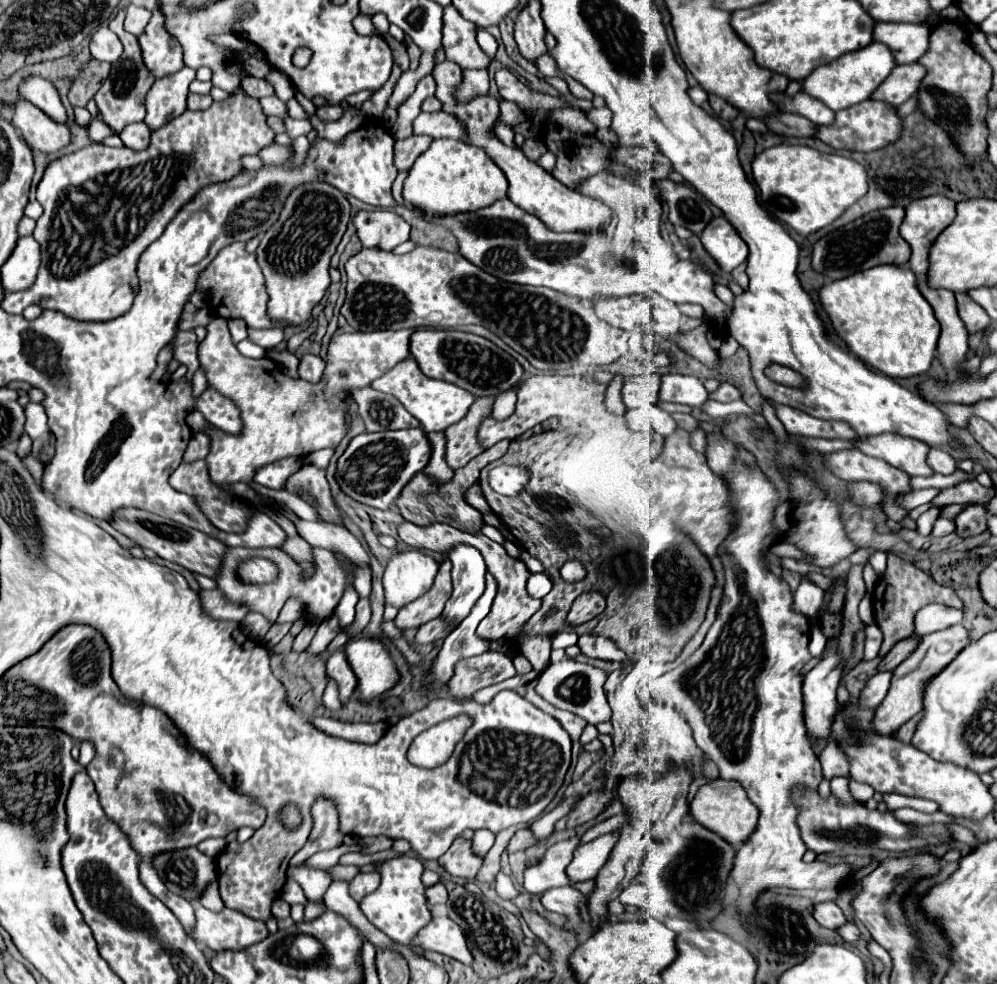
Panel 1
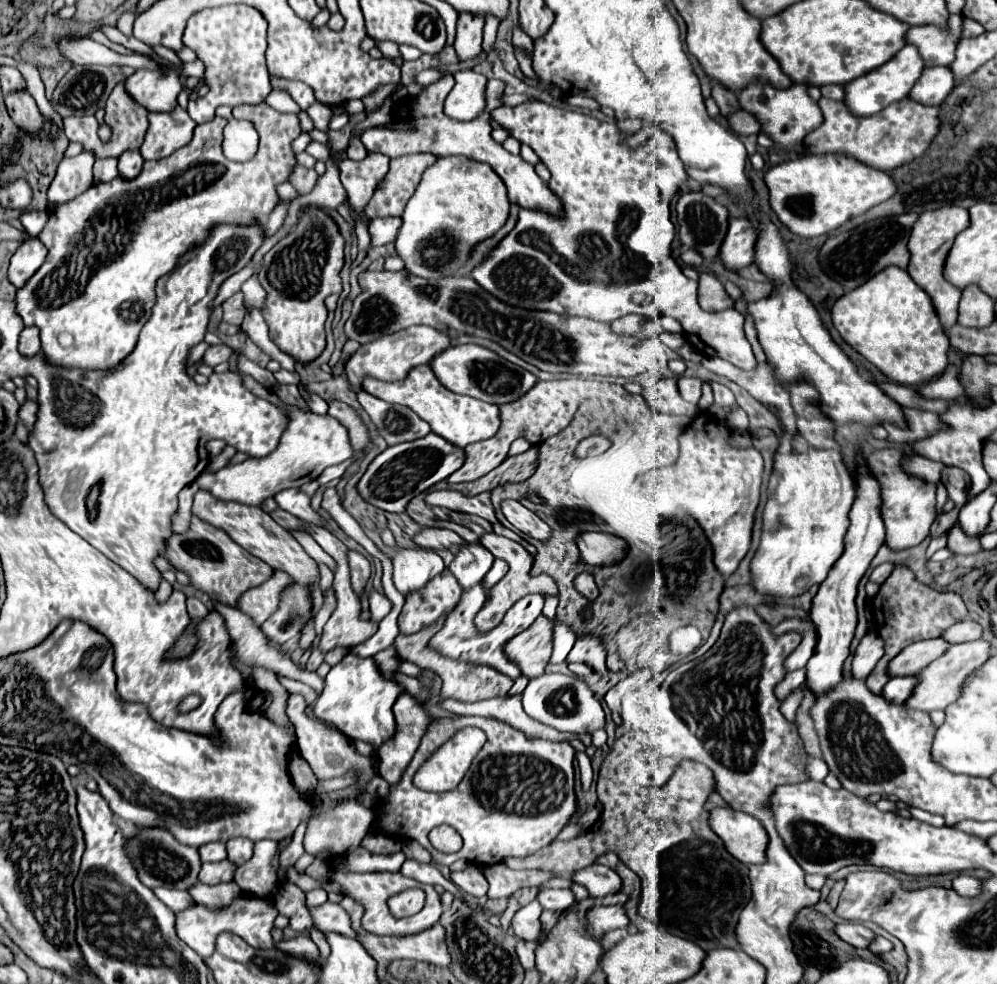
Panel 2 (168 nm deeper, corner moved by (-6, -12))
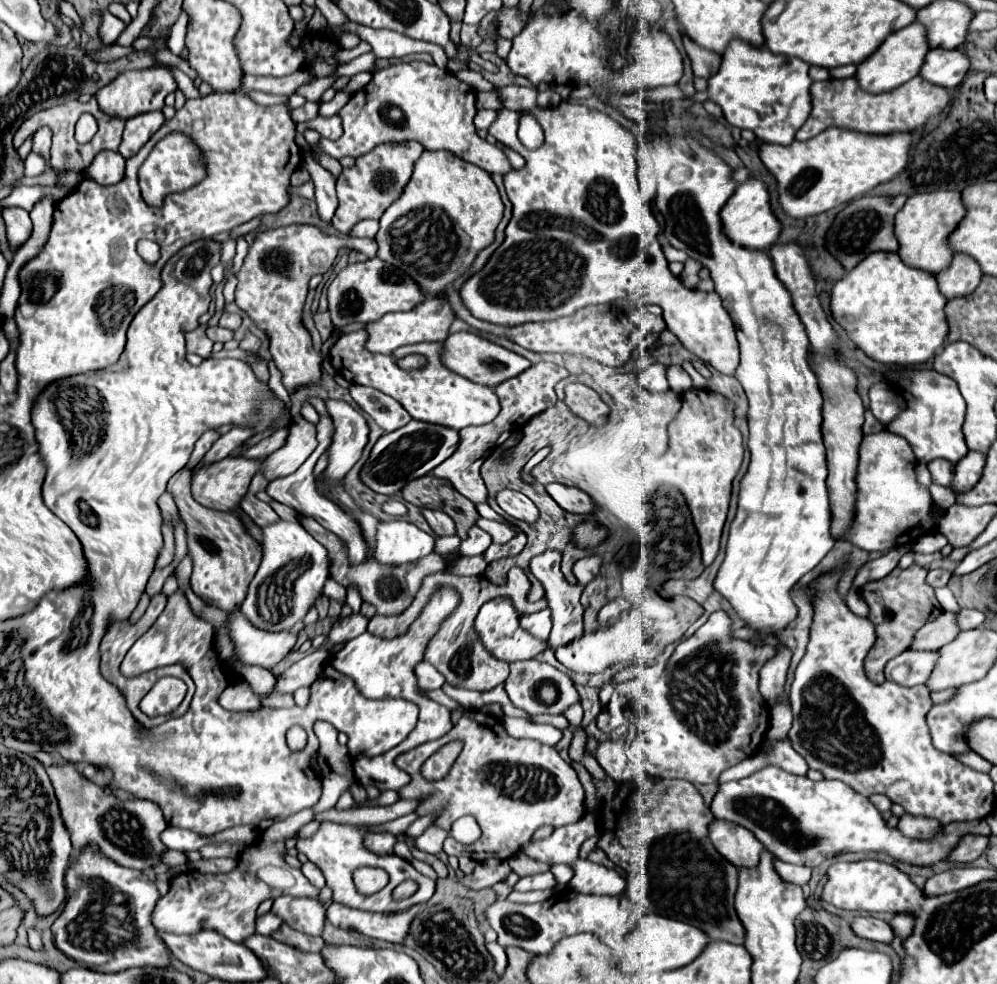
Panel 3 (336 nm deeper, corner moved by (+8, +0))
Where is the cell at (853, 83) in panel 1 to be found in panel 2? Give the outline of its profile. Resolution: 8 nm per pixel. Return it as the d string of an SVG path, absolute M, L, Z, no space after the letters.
M906 45L904 49L900 49L888 63L884 63L882 67L850 81L846 85L846 105L850 107L850 111L854 115L874 115L878 111L882 111L882 107L888 107L890 103L896 103L900 99L906 99L910 89L914 87L914 83L920 79L924 69L924 59L918 53L918 49L914 45Z

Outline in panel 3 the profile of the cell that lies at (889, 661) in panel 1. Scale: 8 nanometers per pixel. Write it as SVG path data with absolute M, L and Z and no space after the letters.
M942 613L938 619L926 623L914 633L914 641L910 649L916 651L938 651L944 643L952 641L958 635L956 627L956 615L954 613Z

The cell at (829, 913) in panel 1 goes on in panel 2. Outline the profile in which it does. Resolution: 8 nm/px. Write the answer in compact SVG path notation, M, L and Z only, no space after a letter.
M842 923L842 925L836 925L836 933L846 943L850 943L854 947L860 947L860 949L866 949L876 939L876 933L870 931L864 925L860 925L860 923Z

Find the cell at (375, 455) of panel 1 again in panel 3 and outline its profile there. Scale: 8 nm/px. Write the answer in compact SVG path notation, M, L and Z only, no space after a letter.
M410 421L402 429L384 433L376 441L368 461L360 471L360 479L374 493L396 495L408 481L414 481L430 473L436 465L448 459L456 451L456 447L458 447L458 431L452 431L442 425L424 423L424 421Z

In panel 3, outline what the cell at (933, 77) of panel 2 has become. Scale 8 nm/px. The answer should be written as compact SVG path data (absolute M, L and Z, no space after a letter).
M930 49L926 53L924 65L920 69L920 77L928 79L934 85L956 89L964 79L970 63L968 57L958 49Z

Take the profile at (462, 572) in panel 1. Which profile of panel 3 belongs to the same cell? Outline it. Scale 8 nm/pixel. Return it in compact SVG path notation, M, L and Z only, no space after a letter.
M474 525L474 527L468 531L468 539L460 541L460 547L458 547L456 555L482 555L482 553L488 549L490 543L492 543L490 535L484 533L482 529L478 529L478 527Z

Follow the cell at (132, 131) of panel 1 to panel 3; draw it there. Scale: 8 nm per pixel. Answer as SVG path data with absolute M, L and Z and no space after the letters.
M100 151L84 175L96 179L100 185L114 185L122 181L124 167L126 159L118 151Z

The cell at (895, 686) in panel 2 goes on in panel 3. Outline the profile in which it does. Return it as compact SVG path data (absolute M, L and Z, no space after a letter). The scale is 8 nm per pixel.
M908 649L902 655L890 659L886 663L886 669L884 669L884 675L886 675L888 681L894 681L892 679L892 669L898 667L898 665L902 665L902 663L908 665L908 675L902 681L902 685L904 687L922 685L928 679L928 675L930 675L930 671L932 671L932 667L936 663L936 651L910 651Z

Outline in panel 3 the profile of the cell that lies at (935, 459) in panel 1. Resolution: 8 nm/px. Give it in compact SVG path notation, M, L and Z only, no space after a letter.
M934 459L928 463L928 471L932 473L932 483L948 487L952 483L952 475L954 475L954 465L946 459Z

